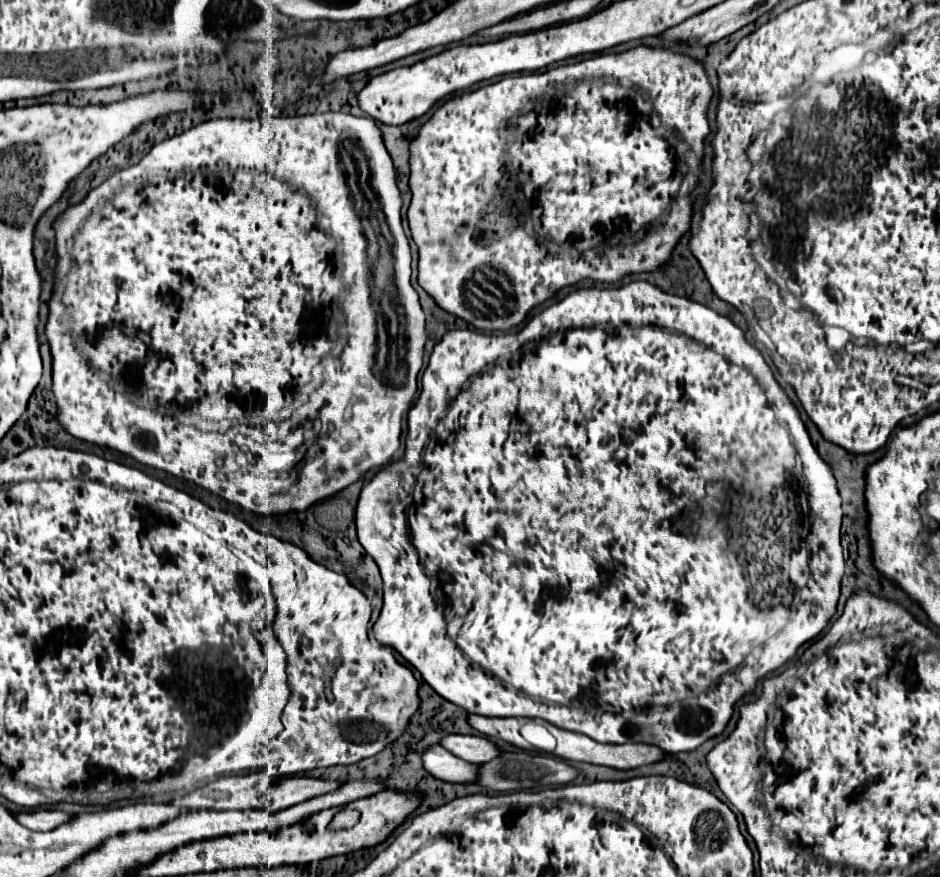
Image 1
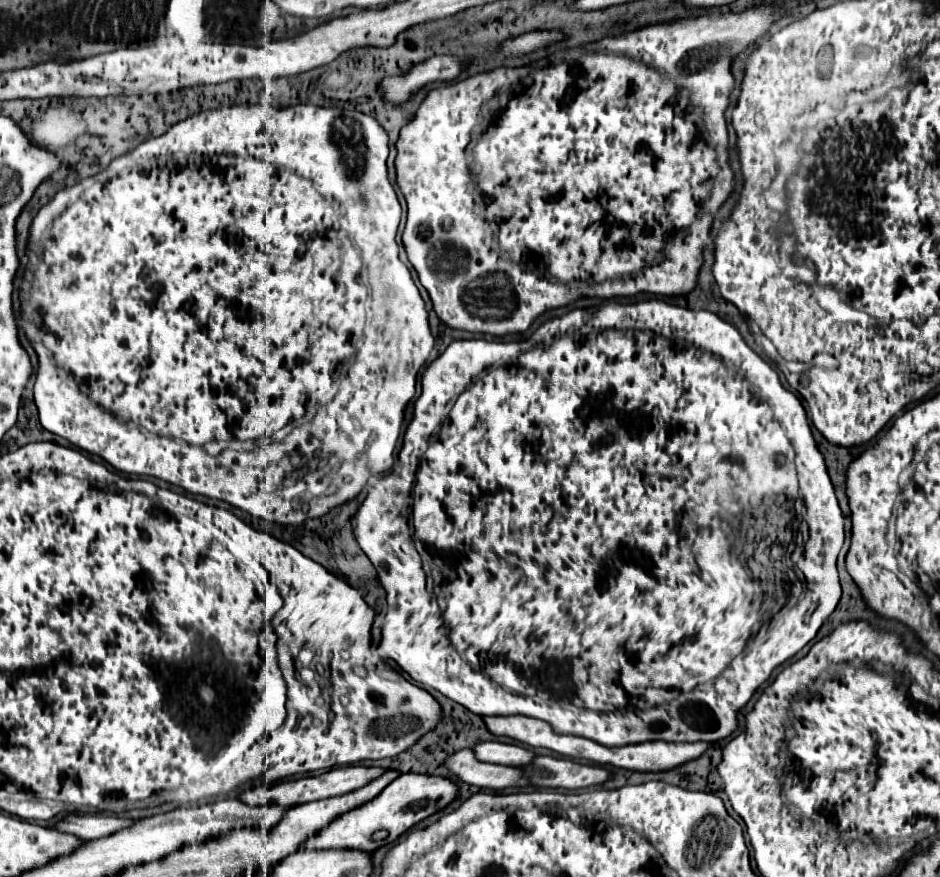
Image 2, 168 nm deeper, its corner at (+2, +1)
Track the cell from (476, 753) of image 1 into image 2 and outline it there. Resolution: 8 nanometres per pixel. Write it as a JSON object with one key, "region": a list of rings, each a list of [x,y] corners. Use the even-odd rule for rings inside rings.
{"region":[[[481,742],[473,748],[477,752],[477,758],[485,762],[505,764],[505,766],[525,766],[535,760],[535,754],[527,748],[521,748],[517,744],[503,744],[503,742]]]}

